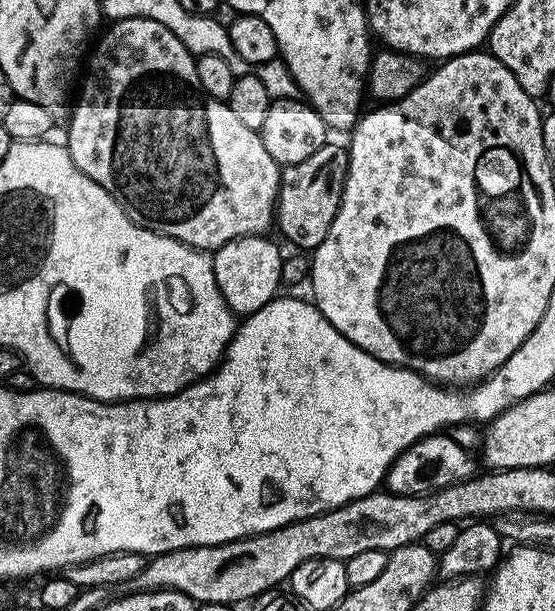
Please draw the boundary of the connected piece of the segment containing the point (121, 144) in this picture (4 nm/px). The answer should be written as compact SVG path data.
M127 18L110 23L108 27L104 29L105 37L96 41L98 44L97 49L96 44L92 49L93 57L92 52L88 57L89 69L86 72L84 69L83 79L80 81L81 93L78 94L77 105L69 116L67 147L73 165L83 174L87 174L87 178L99 182L103 190L112 192L115 202L119 202L119 206L125 211L127 218L131 218L131 222L149 228L152 232L175 238L188 248L216 250L240 236L268 233L268 228L272 229L275 224L282 165L277 164L275 158L271 158L271 154L267 154L267 146L263 146L260 132L243 126L243 122L239 122L239 117L235 115L235 110L231 110L226 101L203 95L197 73L197 60L193 53L187 50L187 46L183 46L183 42L179 42L179 38L175 38L175 34L167 30L167 26L159 26L159 22L151 22L147 18Z

